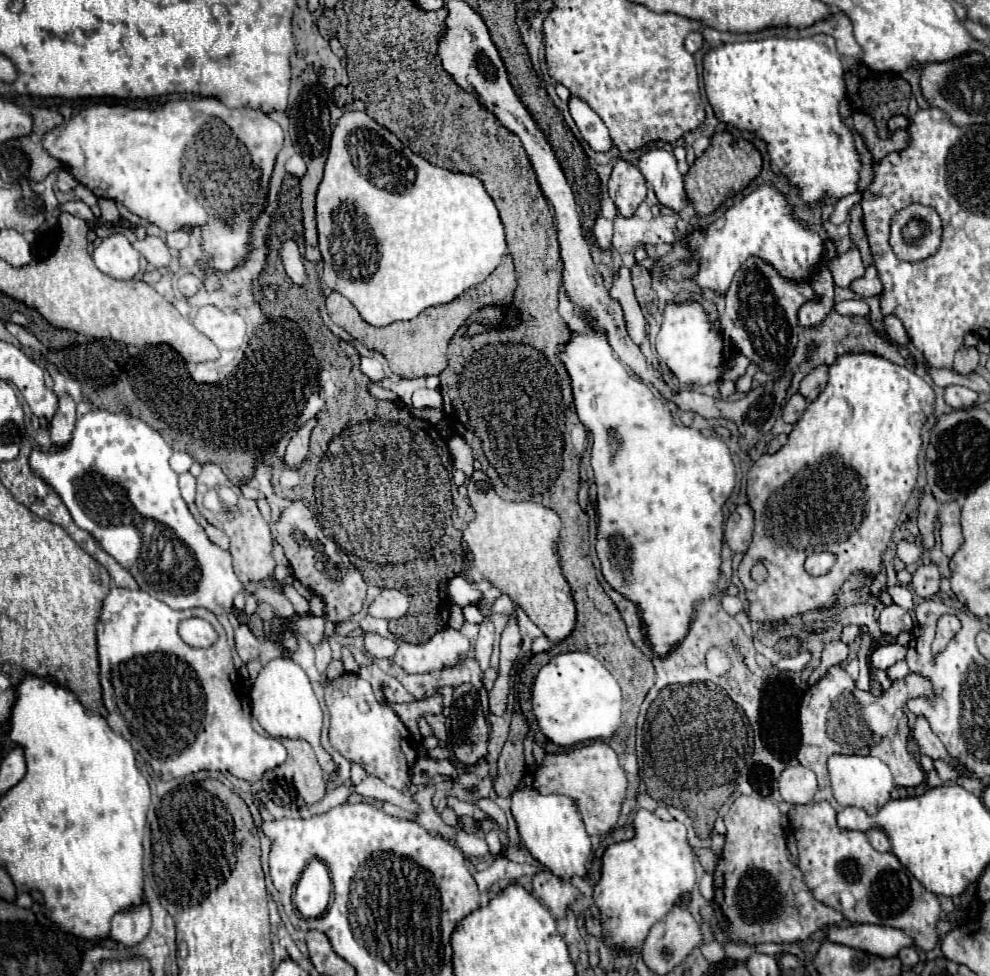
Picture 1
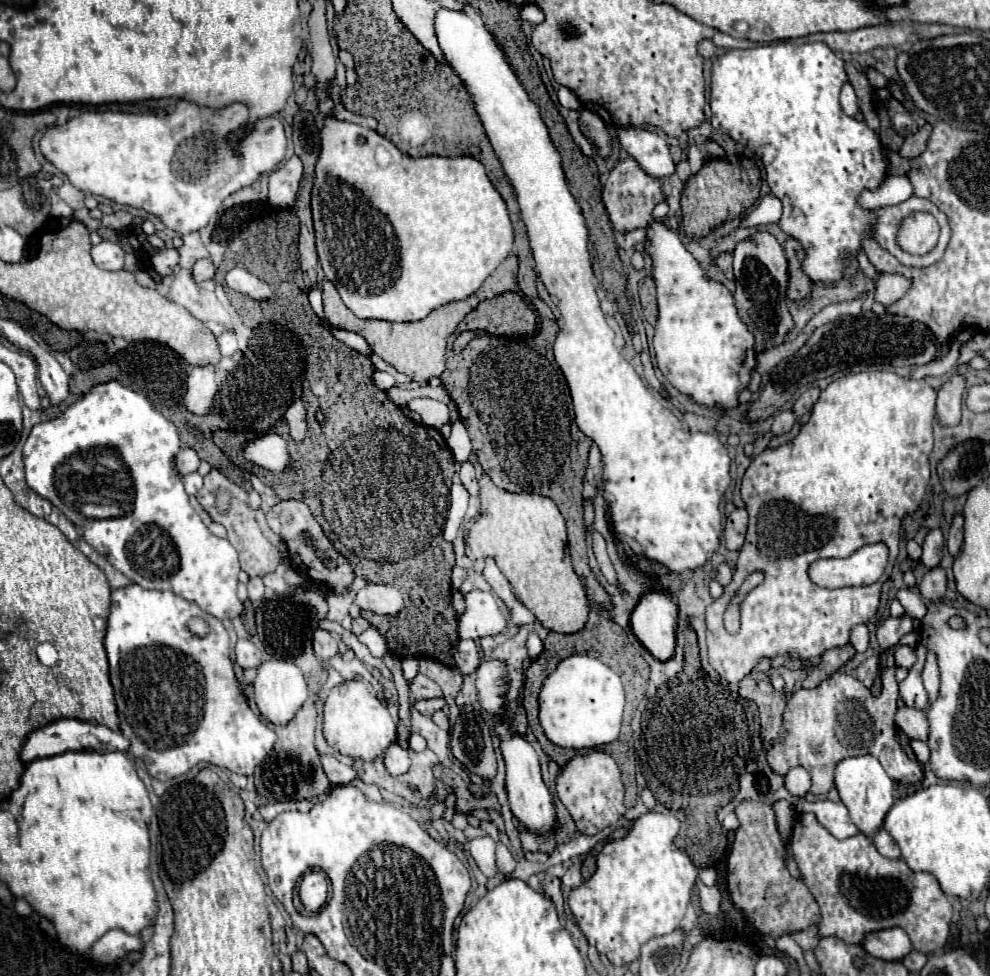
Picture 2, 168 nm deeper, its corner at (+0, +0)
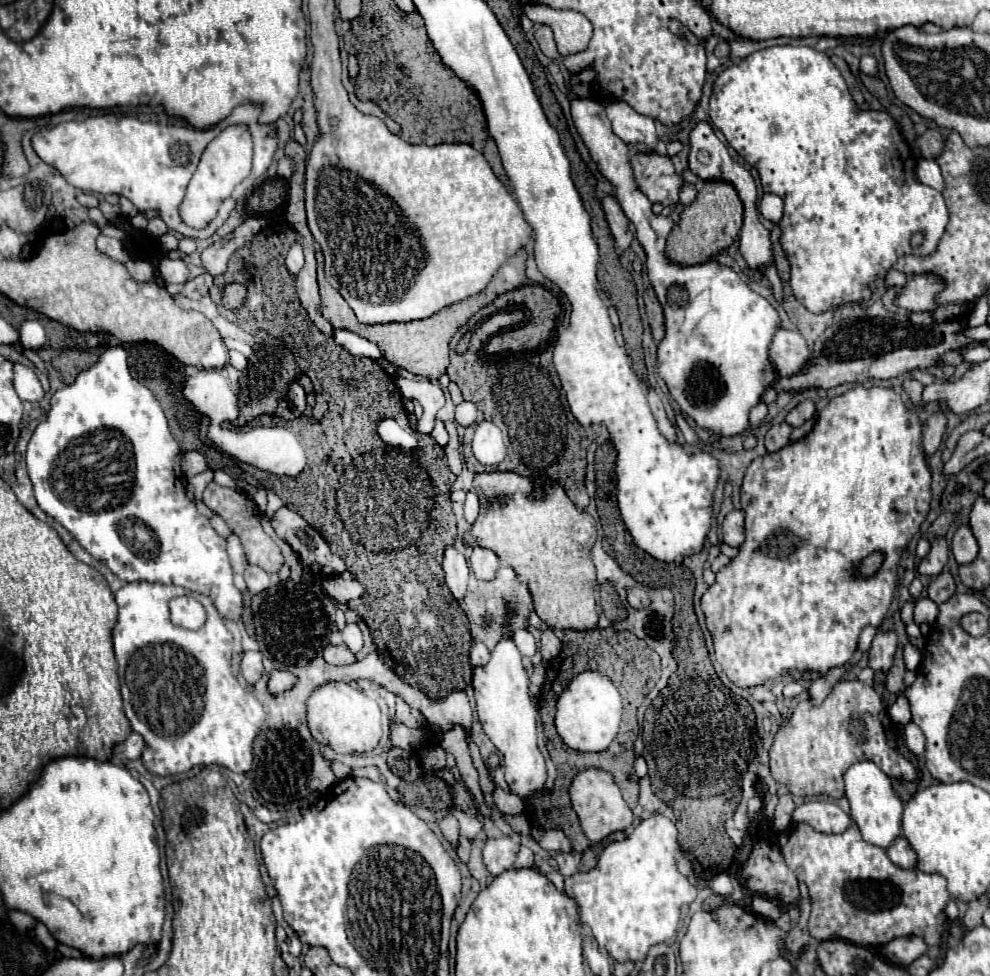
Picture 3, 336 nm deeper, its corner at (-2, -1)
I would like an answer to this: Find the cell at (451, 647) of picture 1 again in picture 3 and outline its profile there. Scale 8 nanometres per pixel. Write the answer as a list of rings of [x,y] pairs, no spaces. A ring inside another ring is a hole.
[[[473,642],[469,656],[471,656],[471,664],[473,666],[485,666],[489,662],[491,652],[487,650],[487,646],[483,642]]]

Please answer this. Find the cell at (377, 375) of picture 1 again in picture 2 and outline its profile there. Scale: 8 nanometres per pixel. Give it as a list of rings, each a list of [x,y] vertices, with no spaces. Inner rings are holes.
[[[375,369],[375,371],[373,371],[371,381],[373,381],[373,385],[375,385],[375,387],[379,387],[381,391],[387,391],[387,389],[391,389],[391,387],[395,385],[395,379],[393,379],[389,373],[379,371],[379,369]]]

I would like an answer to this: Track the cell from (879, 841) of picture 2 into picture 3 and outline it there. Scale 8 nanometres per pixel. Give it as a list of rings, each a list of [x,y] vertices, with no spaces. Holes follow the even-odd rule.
[[[897,838],[897,842],[893,842],[891,848],[887,848],[887,854],[891,858],[893,864],[901,866],[901,868],[915,868],[917,866],[917,854],[911,848],[911,844],[907,842],[907,838]]]

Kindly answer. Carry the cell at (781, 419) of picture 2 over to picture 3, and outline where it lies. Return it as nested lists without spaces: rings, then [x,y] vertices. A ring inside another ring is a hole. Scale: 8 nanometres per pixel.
[[[783,422],[779,426],[773,426],[765,434],[765,448],[767,448],[767,452],[777,452],[783,446],[787,446],[789,444],[789,436],[791,436],[791,426],[789,424]]]

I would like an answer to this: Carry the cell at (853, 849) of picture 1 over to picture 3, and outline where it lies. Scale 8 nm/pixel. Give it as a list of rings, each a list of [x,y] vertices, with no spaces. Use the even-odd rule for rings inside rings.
[[[797,824],[781,854],[797,880],[809,888],[813,938],[843,938],[861,946],[879,946],[899,936],[921,936],[929,946],[939,944],[947,920],[943,912],[949,902],[947,880],[939,874],[895,866],[883,848],[861,838],[857,824],[841,834],[821,834],[809,824]]]

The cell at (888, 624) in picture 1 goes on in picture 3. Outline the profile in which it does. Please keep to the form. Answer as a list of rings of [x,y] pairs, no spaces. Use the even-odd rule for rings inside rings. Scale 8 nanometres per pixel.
[[[879,630],[877,636],[873,638],[871,650],[869,650],[869,668],[873,668],[875,672],[889,672],[889,668],[893,666],[893,656],[897,650],[897,636],[893,630],[883,632]]]

